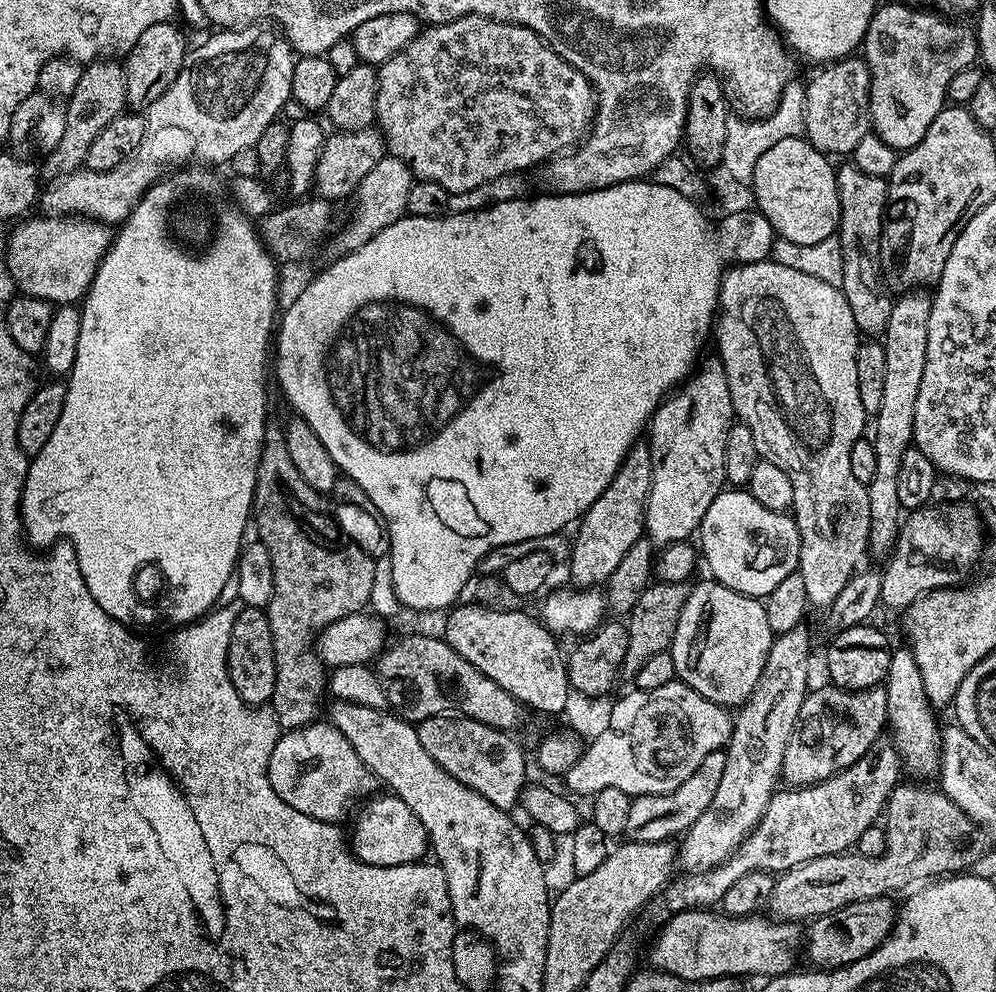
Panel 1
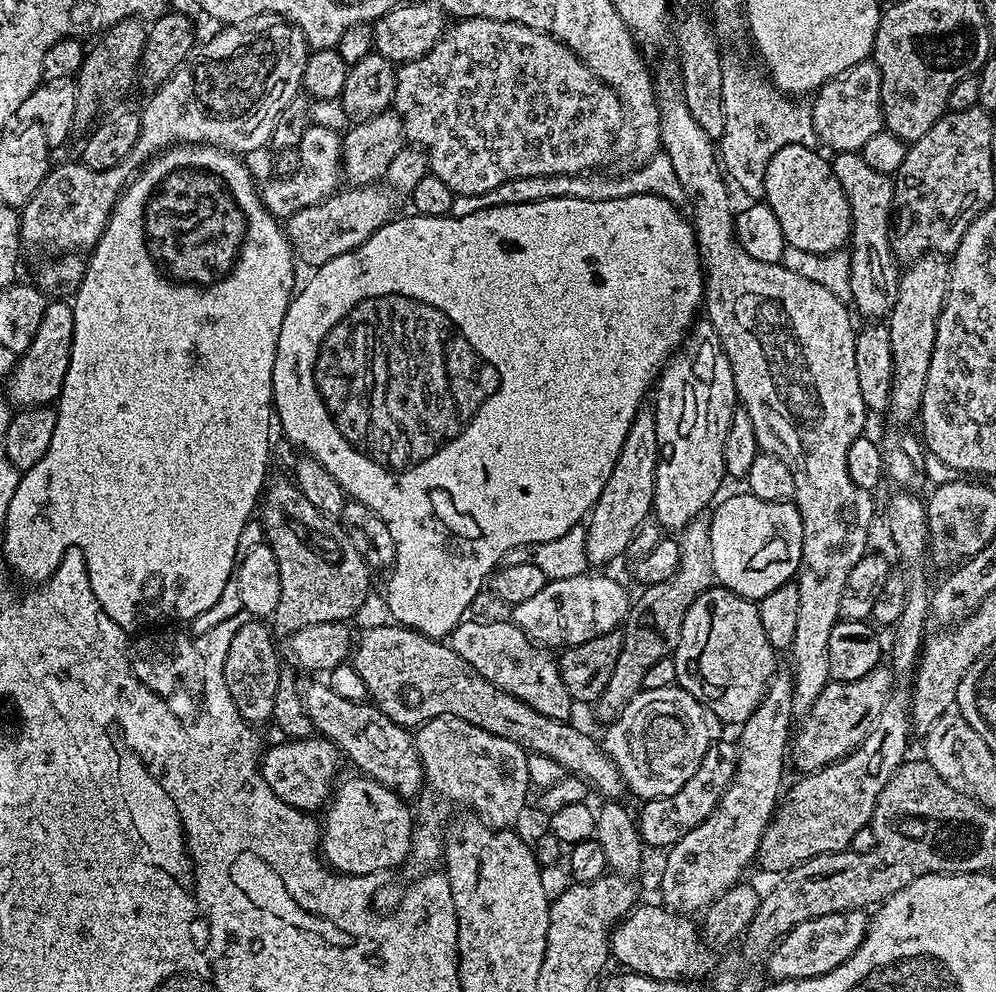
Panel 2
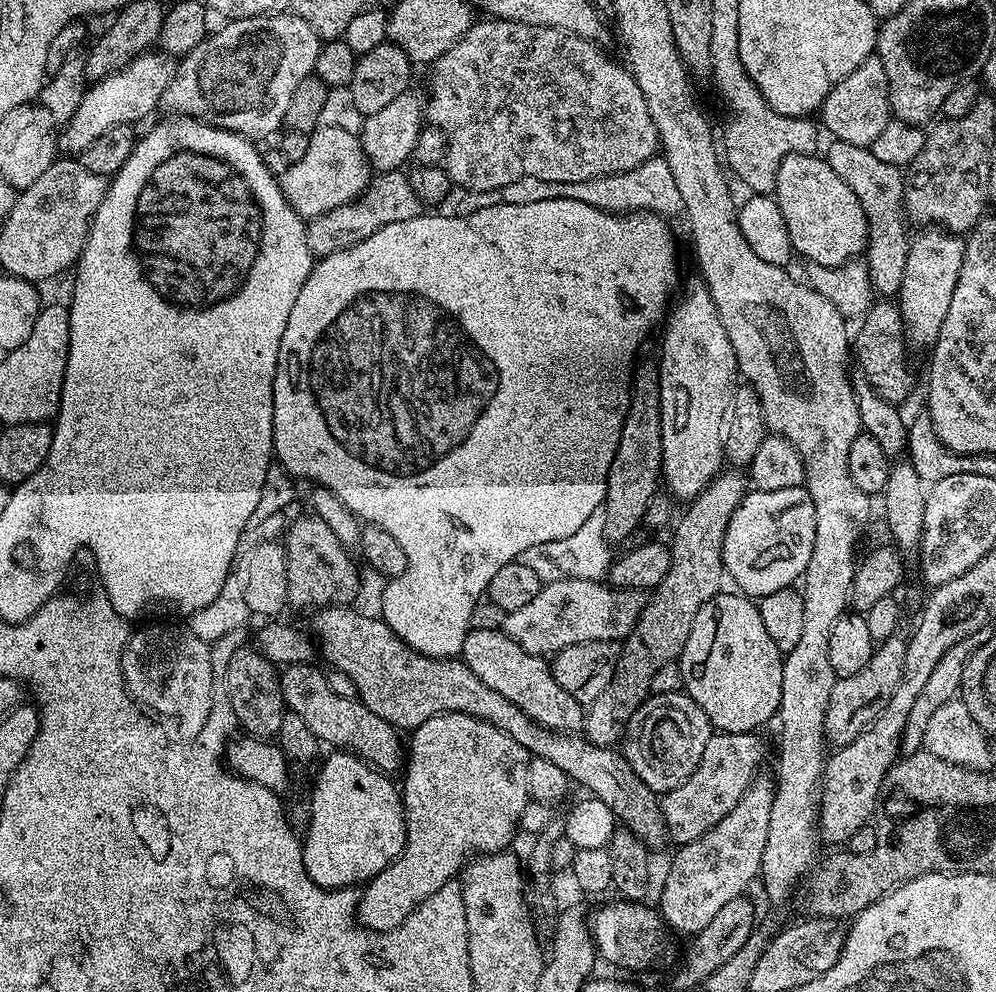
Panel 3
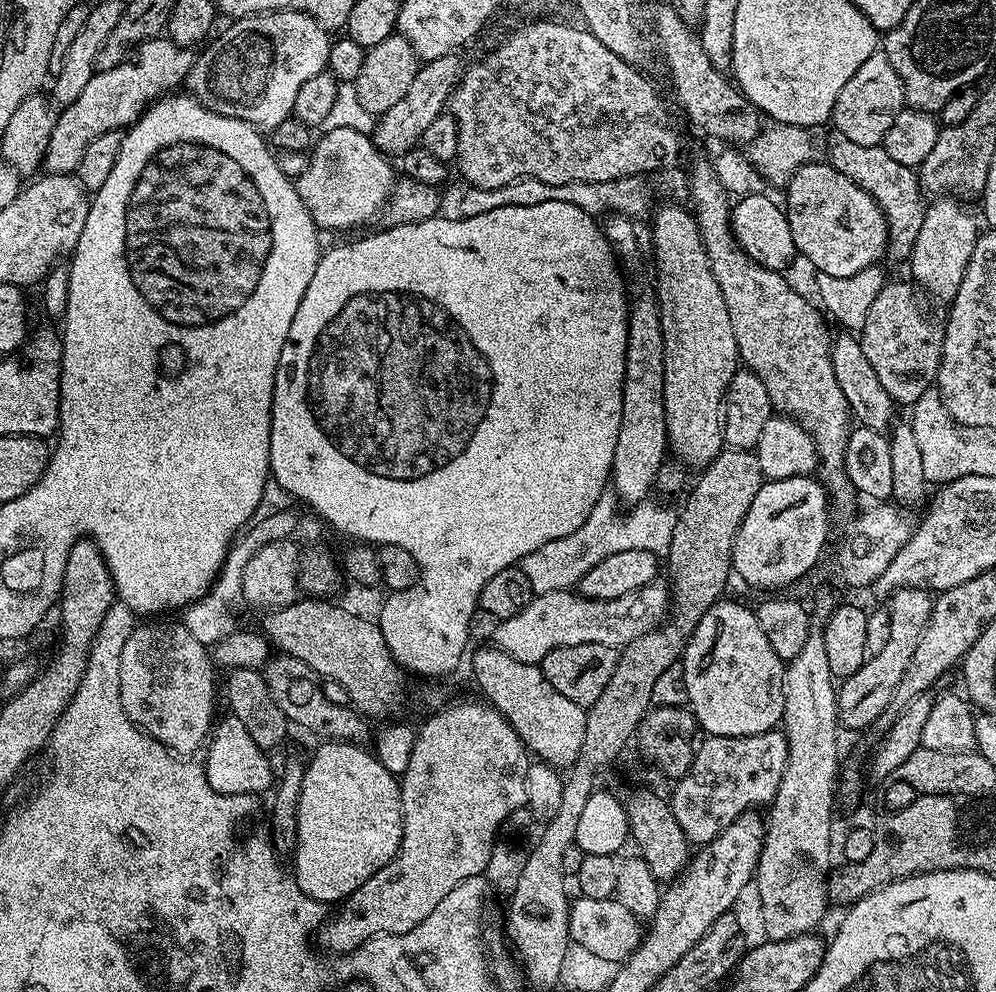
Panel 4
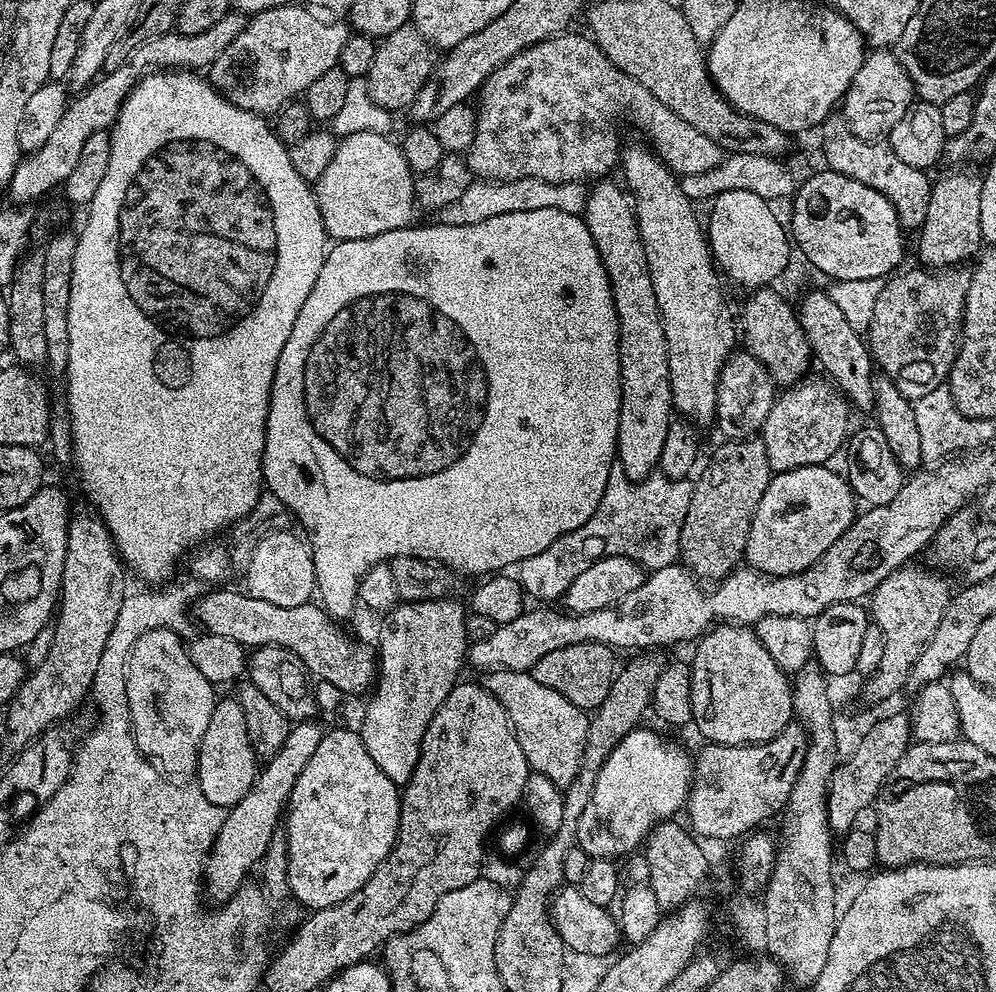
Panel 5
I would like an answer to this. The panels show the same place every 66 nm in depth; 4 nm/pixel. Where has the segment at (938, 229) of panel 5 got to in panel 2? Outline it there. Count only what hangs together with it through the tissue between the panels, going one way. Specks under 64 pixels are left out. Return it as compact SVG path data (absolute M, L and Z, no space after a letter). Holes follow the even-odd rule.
M929 254L920 256L903 269L898 286L898 299L894 301L894 310L886 317L886 327L890 334L890 352L892 354L892 390L887 415L897 420L897 425L908 426L920 414L922 394L926 390L926 374L930 374L930 358L934 354L934 334L938 334L938 318L944 309L944 300L948 296L948 274L950 264L943 255Z

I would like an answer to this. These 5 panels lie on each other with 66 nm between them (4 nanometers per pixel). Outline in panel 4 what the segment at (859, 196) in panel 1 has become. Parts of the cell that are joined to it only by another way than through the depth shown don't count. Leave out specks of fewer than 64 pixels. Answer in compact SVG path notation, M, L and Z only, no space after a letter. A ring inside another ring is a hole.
M829 131L827 163L834 166L846 178L853 180L884 212L888 227L887 259L907 261L914 250L918 230L922 230L922 218L926 207L926 196L920 187L919 175L913 169L894 162L882 146L858 146L858 142L846 138L846 134Z

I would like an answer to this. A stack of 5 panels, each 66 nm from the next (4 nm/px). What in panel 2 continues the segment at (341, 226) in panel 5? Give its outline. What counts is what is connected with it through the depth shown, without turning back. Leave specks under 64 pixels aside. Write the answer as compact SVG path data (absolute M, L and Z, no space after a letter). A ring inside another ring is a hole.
M309 124L306 134L302 134L300 139L298 170L283 179L281 184L276 184L280 186L264 184L259 187L260 200L267 206L268 212L279 220L287 220L298 210L316 205L337 191L342 184L341 147L342 136L339 131Z

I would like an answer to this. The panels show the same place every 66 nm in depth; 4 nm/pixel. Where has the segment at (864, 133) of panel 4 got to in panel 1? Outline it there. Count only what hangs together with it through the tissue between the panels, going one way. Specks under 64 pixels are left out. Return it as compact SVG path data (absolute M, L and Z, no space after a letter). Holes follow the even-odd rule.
M845 58L821 67L812 81L807 81L805 96L805 128L808 143L829 157L847 157L870 134L868 91L872 76L860 58Z

